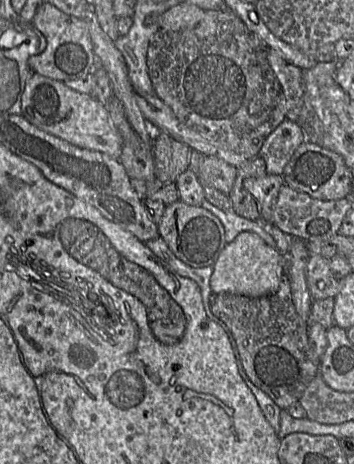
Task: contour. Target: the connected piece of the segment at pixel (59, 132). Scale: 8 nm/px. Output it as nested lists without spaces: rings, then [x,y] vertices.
[[[32,73],[23,92],[21,115],[42,131],[78,147],[99,151],[115,159],[121,155],[122,138],[110,120],[107,106],[91,95],[72,90],[62,81]]]

